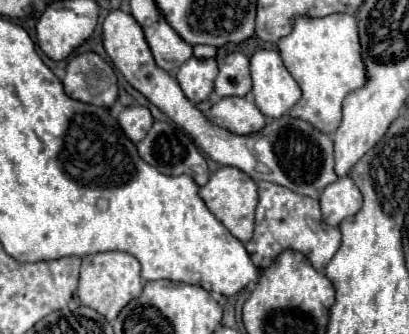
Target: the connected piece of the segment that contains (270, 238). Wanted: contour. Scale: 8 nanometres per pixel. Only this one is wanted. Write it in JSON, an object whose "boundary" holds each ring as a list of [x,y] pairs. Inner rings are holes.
{"boundary":[[[259,181],[257,185],[259,185],[259,205],[255,211],[255,233],[251,241],[245,245],[251,261],[259,269],[265,269],[283,251],[293,249],[303,253],[317,271],[323,271],[341,245],[339,227],[329,227],[327,223],[323,223],[317,199],[299,195],[287,187],[269,181]]]}

